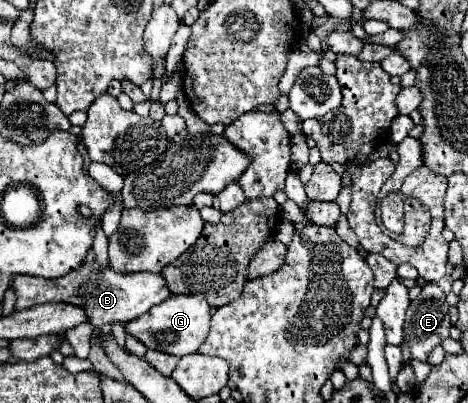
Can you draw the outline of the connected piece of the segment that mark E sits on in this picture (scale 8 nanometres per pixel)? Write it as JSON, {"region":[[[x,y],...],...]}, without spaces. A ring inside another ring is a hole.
{"region":[[[435,283],[423,285],[421,295],[415,301],[411,301],[407,319],[403,325],[403,341],[407,343],[411,359],[427,363],[431,351],[435,347],[439,347],[443,343],[443,339],[449,337],[449,329],[451,329],[451,323],[449,323],[449,305],[445,303],[445,293]]]}

